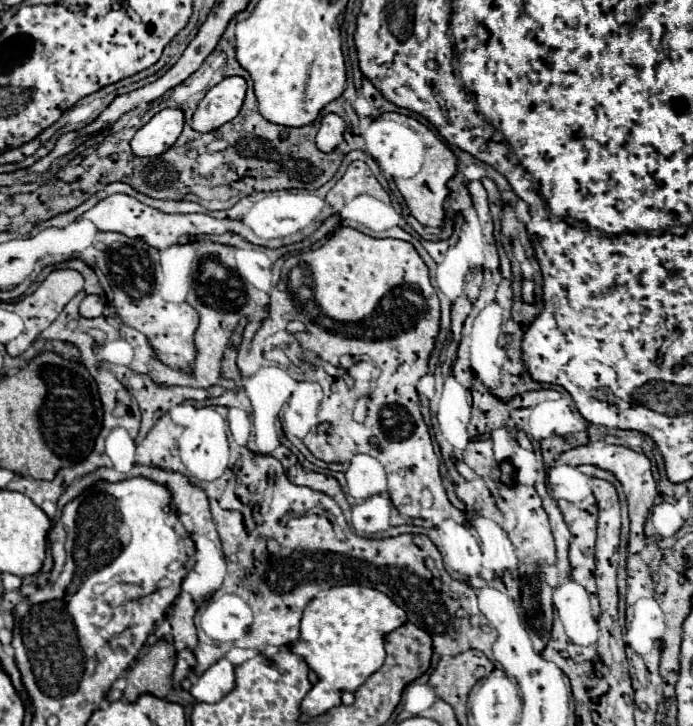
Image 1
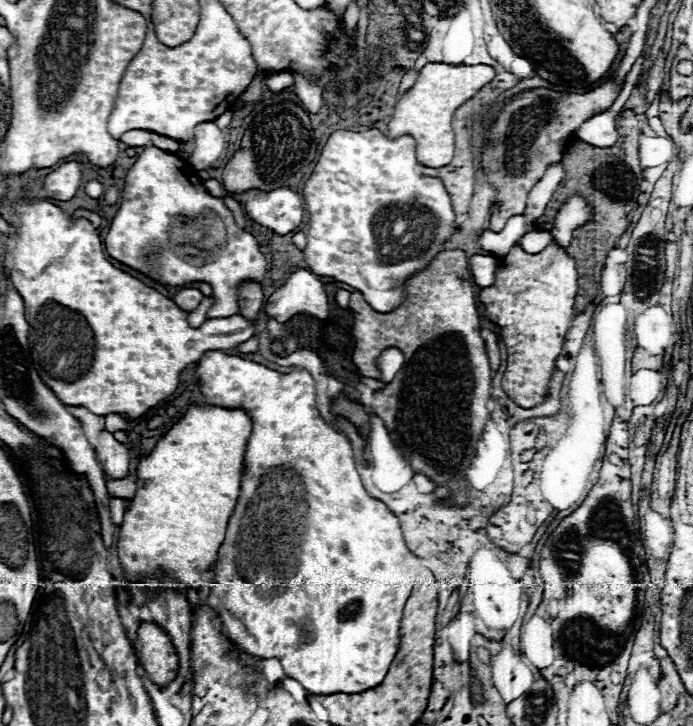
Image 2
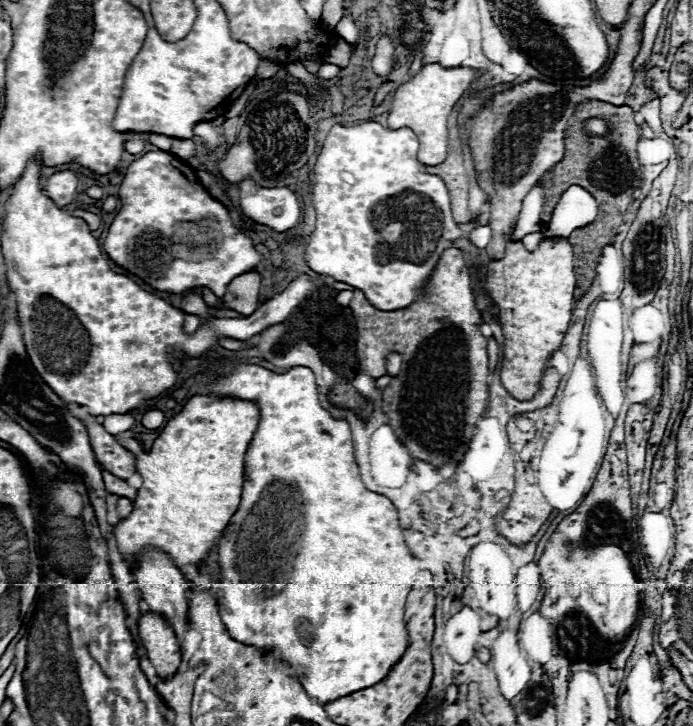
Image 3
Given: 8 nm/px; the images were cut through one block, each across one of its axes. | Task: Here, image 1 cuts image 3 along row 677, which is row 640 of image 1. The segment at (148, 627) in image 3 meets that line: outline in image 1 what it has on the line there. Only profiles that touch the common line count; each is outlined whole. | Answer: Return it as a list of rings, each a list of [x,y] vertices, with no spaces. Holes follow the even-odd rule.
[[[162,638],[146,656],[138,658],[136,664],[126,672],[126,690],[124,696],[134,702],[142,692],[150,692],[158,698],[164,698],[172,688],[172,670],[176,664],[176,648],[170,640]]]

